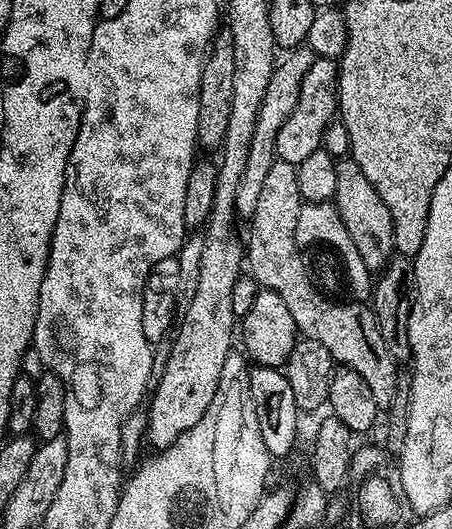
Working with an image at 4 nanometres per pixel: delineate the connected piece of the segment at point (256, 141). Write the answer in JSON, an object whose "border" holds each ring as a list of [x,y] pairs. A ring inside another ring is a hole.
{"border":[[[309,46],[292,48],[285,60],[278,62],[271,73],[271,81],[267,84],[267,93],[263,93],[263,105],[259,105],[259,119],[255,121],[255,131],[251,133],[251,149],[247,153],[247,165],[243,165],[243,175],[235,193],[235,212],[238,216],[252,217],[255,205],[259,205],[259,193],[263,190],[263,180],[267,172],[277,160],[277,138],[279,129],[283,129],[283,121],[291,117],[295,105],[299,101],[299,89],[303,85],[303,77],[307,69],[311,69],[315,54]]]}

